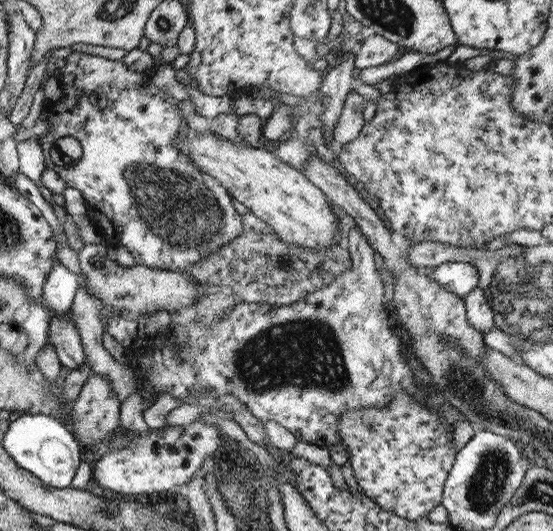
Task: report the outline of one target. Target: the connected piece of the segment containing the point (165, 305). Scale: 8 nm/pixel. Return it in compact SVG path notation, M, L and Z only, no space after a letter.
M103 242L83 245L77 252L80 266L81 283L103 306L115 307L125 316L137 318L145 313L155 311L176 312L177 307L192 308L194 300L203 295L209 288L203 288L190 279L188 274L165 270L161 268L147 268L142 264L133 267L123 267L110 260L105 255Z

